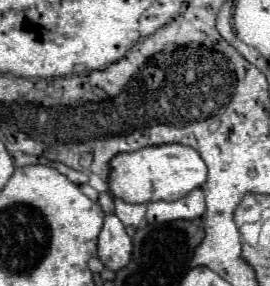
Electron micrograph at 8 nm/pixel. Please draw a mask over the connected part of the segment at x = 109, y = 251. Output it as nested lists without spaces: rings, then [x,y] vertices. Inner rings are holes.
[[[108,214],[98,238],[98,258],[110,270],[120,270],[130,262],[132,240],[116,214]]]

